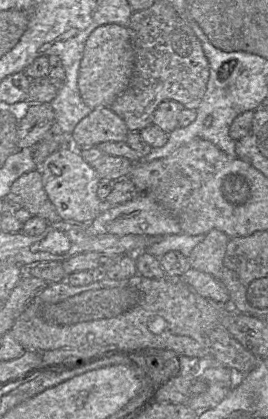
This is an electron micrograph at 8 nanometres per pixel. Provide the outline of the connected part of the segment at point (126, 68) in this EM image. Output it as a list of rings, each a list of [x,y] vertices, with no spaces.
[[[106,24],[87,38],[79,68],[78,88],[83,102],[92,110],[109,107],[128,87],[134,69],[134,48],[128,27]]]

